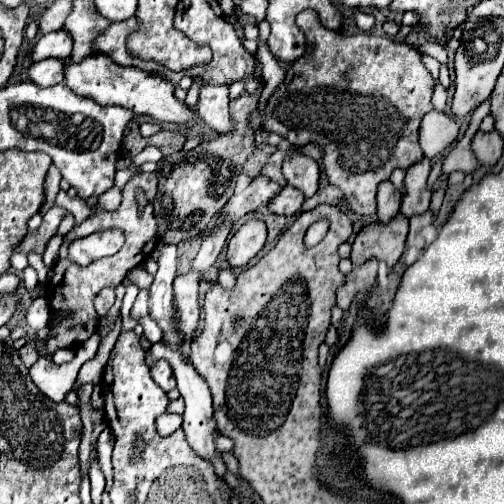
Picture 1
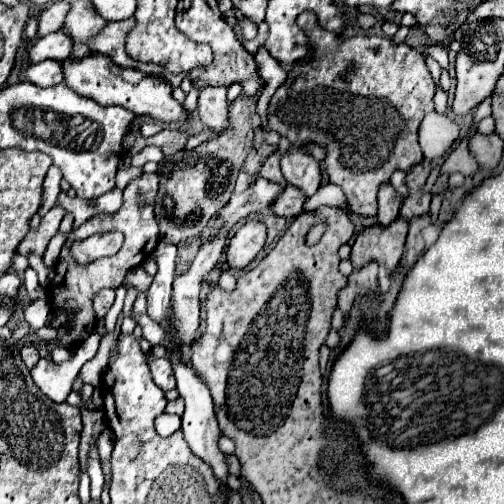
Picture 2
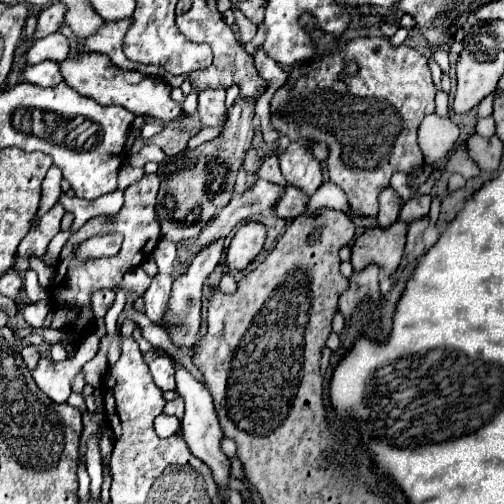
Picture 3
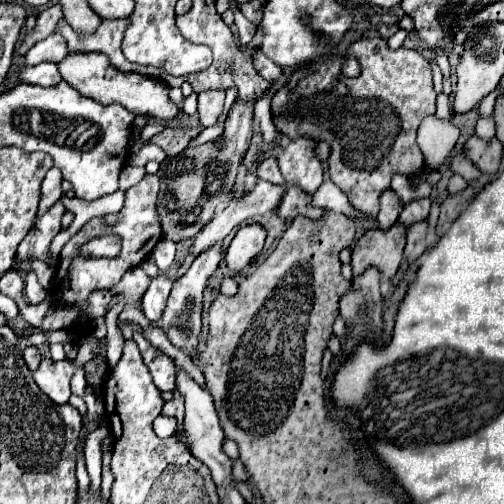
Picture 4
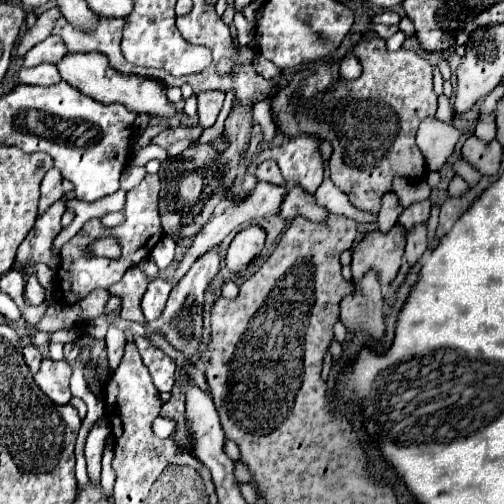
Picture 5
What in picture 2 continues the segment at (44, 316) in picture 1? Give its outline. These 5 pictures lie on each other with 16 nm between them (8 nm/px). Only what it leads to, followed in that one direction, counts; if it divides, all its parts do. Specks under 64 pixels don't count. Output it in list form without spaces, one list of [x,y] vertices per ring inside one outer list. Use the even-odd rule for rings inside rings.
[[[41,299],[39,304],[30,305],[24,311],[24,317],[33,330],[45,327],[48,314],[50,313],[50,301]]]

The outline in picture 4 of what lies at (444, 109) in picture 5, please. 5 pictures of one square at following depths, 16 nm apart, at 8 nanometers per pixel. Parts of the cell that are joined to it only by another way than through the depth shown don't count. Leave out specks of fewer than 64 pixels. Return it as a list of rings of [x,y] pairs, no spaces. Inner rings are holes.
[[[438,94],[438,110],[436,110],[436,116],[442,118],[442,120],[450,120],[452,118],[452,108],[450,108],[450,102],[448,102],[448,96],[446,94]]]

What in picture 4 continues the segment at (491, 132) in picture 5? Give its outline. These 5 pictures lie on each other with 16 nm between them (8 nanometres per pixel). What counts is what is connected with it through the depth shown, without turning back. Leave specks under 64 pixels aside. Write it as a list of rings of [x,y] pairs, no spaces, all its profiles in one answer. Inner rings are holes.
[[[479,118],[475,127],[475,134],[487,141],[493,138],[496,135],[493,118]]]

